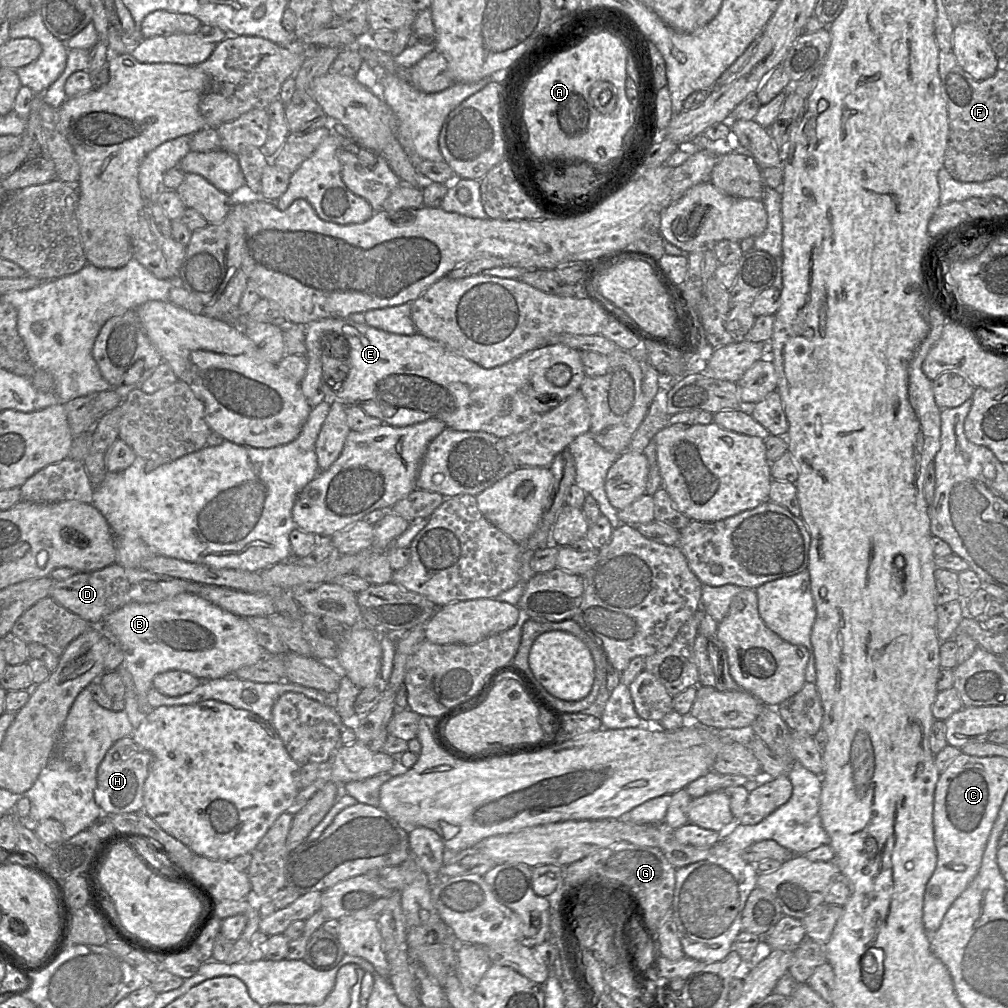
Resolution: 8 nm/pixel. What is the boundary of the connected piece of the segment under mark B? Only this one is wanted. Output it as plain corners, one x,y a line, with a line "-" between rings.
180,593
170,599
156,603
129,602
108,615
103,624
118,638
124,652
123,665
129,671
136,689
138,721
154,709
147,701
147,694
153,687
153,678
167,670
189,672
201,680
216,679
233,675
238,668
251,665
266,655
246,618
228,612
199,595

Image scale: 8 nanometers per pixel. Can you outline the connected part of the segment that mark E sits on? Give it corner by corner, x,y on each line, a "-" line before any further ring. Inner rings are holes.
325,318
309,323
305,330
305,343
306,355
315,355
321,362
324,401
358,406
383,424
398,427
435,418
443,421
446,428
484,431
506,438
528,429
540,415
562,404
580,389
586,378
581,351
560,343
540,346
493,368
484,368
418,332
412,335
394,334
349,318
-
556,364
565,364
570,368
570,380
563,387
553,385
546,378
547,370

